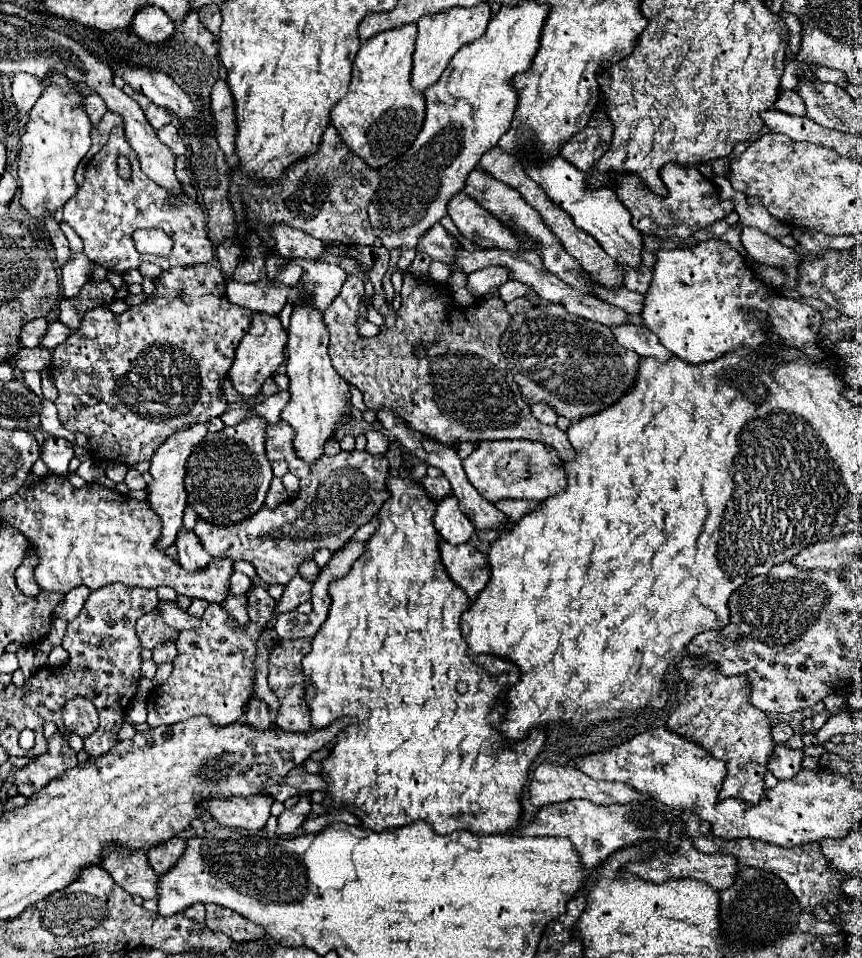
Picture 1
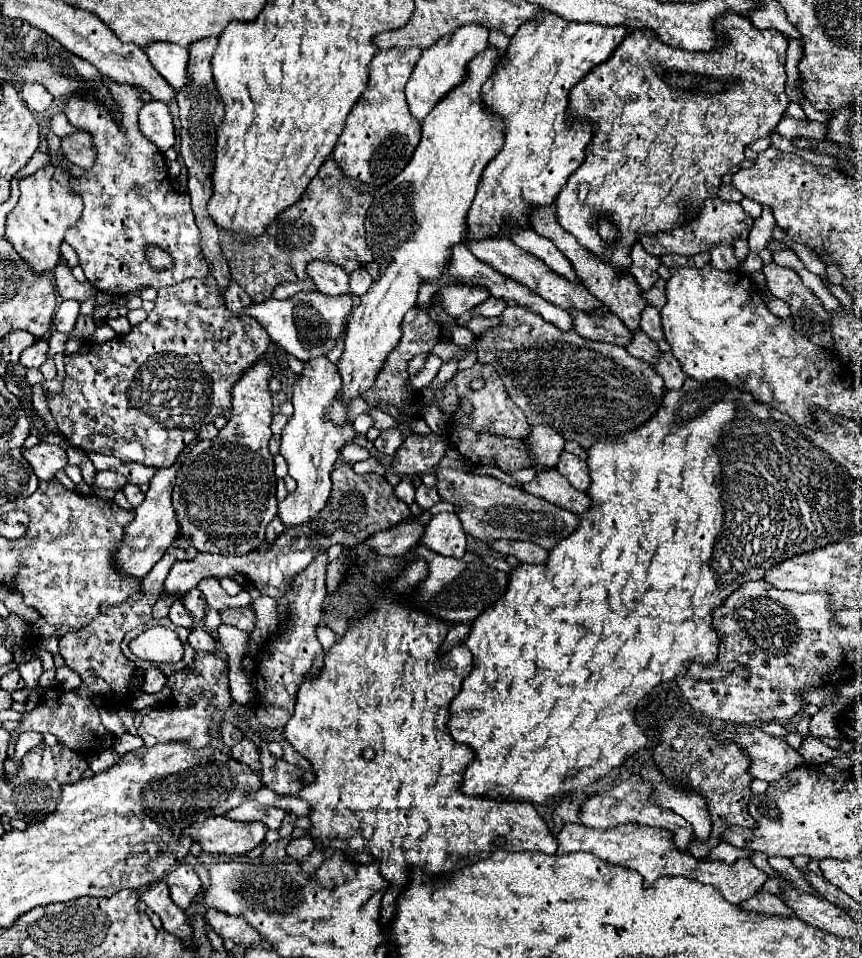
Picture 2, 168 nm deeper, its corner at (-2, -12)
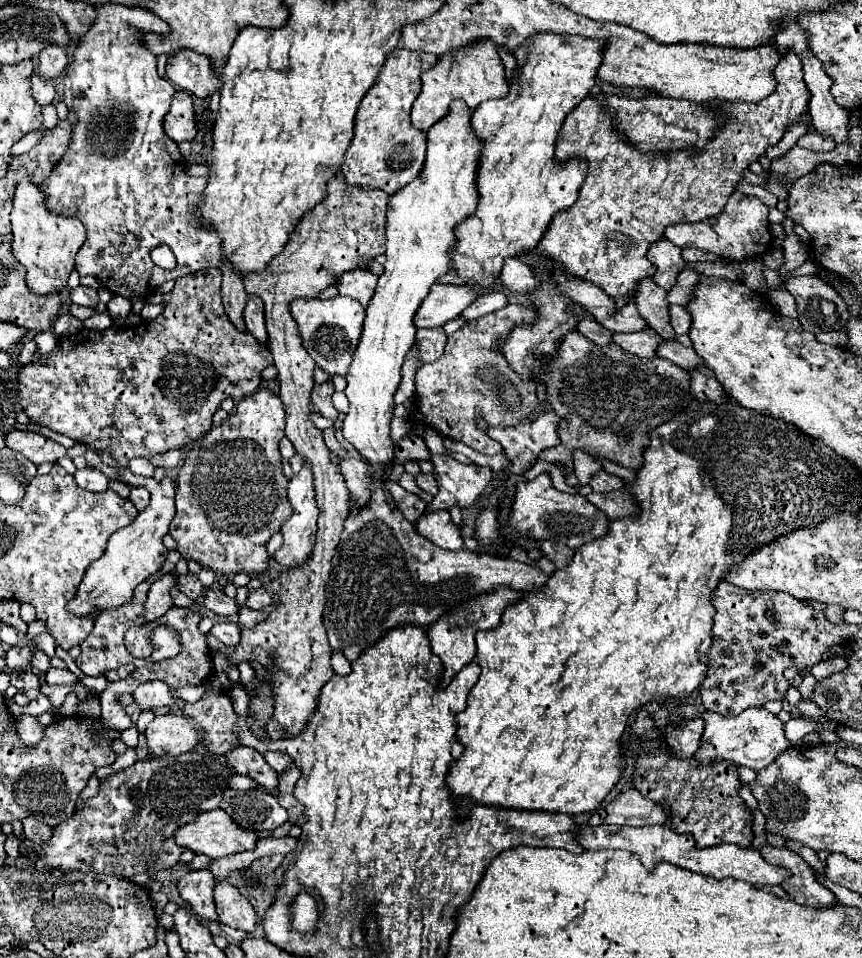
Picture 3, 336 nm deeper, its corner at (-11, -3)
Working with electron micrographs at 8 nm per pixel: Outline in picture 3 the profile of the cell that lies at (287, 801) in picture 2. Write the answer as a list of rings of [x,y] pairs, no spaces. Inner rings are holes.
[[[237,746],[231,752],[227,752],[227,764],[233,766],[239,774],[245,774],[253,780],[257,780],[269,794],[279,794],[279,776],[277,772],[265,762],[263,754],[255,748]]]

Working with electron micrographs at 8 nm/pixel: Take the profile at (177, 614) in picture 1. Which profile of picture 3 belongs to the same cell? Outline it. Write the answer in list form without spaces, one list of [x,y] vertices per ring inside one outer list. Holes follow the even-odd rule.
[[[217,622],[211,628],[209,634],[215,636],[215,638],[219,638],[227,646],[237,646],[239,644],[239,638],[241,638],[239,636],[239,626],[235,622]]]

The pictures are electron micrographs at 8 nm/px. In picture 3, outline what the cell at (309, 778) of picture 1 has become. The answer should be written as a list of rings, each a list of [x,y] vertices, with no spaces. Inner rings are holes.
[[[239,774],[231,778],[229,786],[235,788],[235,790],[255,790],[255,788],[259,788],[259,784],[255,784],[255,780],[247,780],[247,776],[239,776]]]

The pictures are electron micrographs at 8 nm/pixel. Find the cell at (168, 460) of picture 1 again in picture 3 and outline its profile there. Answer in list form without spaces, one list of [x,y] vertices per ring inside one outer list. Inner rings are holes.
[[[163,476],[159,482],[159,488],[155,496],[151,494],[151,504],[139,512],[139,516],[123,530],[117,530],[103,552],[99,560],[95,560],[77,590],[77,596],[67,604],[67,610],[71,610],[77,616],[85,616],[93,612],[95,608],[115,608],[125,604],[131,596],[137,584],[159,572],[167,558],[167,548],[163,544],[163,536],[169,532],[169,524],[175,518],[175,482],[169,476]]]

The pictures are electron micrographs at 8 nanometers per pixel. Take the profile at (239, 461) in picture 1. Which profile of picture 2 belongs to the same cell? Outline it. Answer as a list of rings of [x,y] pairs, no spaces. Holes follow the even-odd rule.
[[[270,359],[250,367],[232,389],[232,411],[224,429],[210,443],[188,447],[182,455],[172,503],[178,517],[178,537],[192,541],[198,553],[246,555],[264,541],[266,527],[278,515],[274,461],[268,451],[272,437],[272,397],[268,379],[272,377]]]

